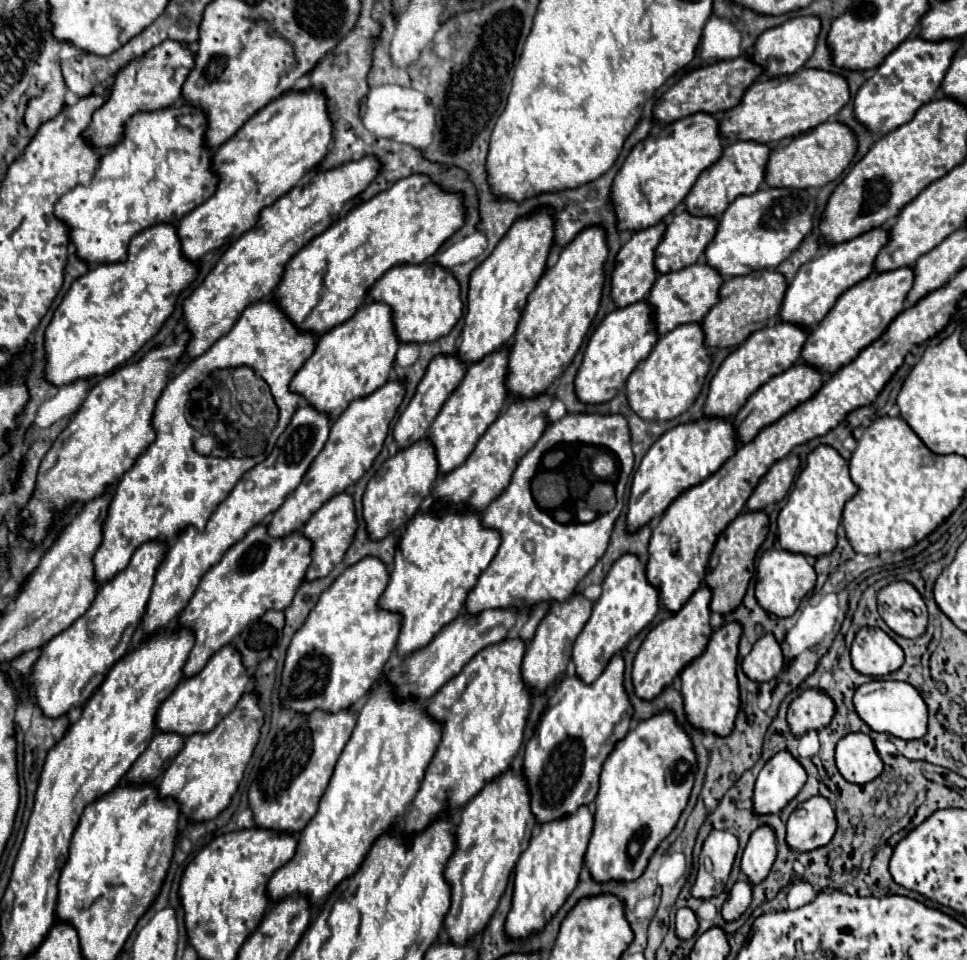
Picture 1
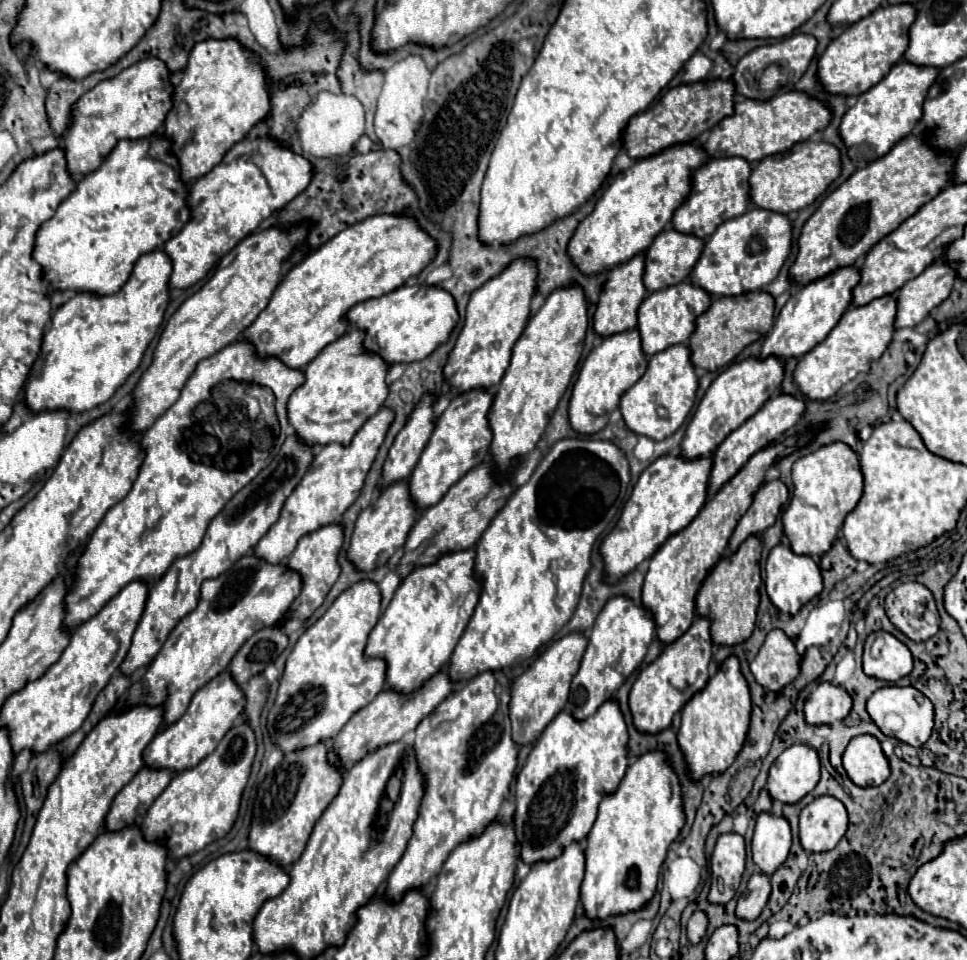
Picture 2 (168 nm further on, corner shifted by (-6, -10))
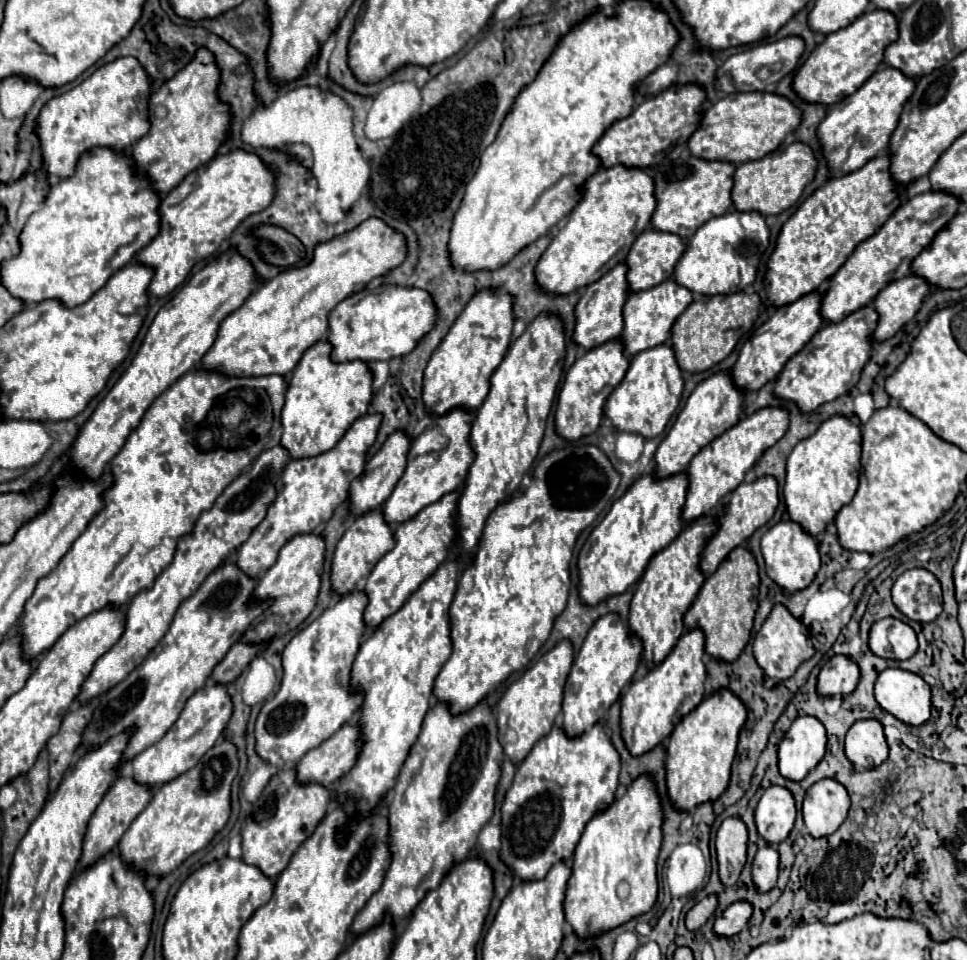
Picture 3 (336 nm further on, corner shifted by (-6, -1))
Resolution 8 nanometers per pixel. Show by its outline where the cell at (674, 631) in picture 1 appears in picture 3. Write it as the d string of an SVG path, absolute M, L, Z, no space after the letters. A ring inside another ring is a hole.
M701 629L685 631L673 651L667 655L663 663L653 667L641 681L633 681L621 699L621 737L625 741L631 757L645 755L663 743L675 725L691 713L703 701L703 685L705 685L705 635Z

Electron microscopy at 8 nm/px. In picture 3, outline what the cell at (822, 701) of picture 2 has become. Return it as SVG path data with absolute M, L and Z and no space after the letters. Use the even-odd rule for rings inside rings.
M833 655L819 671L817 689L821 695L849 695L859 683L859 667L847 655Z

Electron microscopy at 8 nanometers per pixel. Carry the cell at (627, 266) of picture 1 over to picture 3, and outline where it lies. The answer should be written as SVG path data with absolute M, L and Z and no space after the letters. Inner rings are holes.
M619 263L615 269L605 273L599 281L595 281L593 285L589 285L589 287L585 287L581 291L579 303L575 305L575 311L573 311L575 313L573 341L577 345L581 345L585 349L593 349L593 347L599 347L599 345L603 345L607 341L613 341L613 339L621 337L621 331L623 331L621 309L625 305L627 291L629 291L625 273L627 273L627 265Z

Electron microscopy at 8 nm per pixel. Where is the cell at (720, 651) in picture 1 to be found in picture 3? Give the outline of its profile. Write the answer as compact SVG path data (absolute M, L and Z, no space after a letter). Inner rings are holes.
M729 689L707 697L695 711L681 719L669 737L665 757L667 795L675 809L691 811L707 801L717 801L729 785L737 735L747 719L745 705Z

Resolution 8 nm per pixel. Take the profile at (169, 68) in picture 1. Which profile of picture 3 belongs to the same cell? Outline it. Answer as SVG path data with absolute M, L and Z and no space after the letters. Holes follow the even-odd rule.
M119 57L95 69L91 77L87 77L71 91L47 101L35 121L35 133L41 139L41 159L45 171L65 179L75 173L75 161L87 149L131 149L149 129L149 93L151 83L139 61L135 57Z

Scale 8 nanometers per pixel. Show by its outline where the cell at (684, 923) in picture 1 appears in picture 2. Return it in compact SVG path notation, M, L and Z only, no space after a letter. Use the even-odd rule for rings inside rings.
M693 912L693 916L689 918L687 922L687 938L691 944L699 944L701 938L705 936L705 930L707 930L707 916L705 912Z

